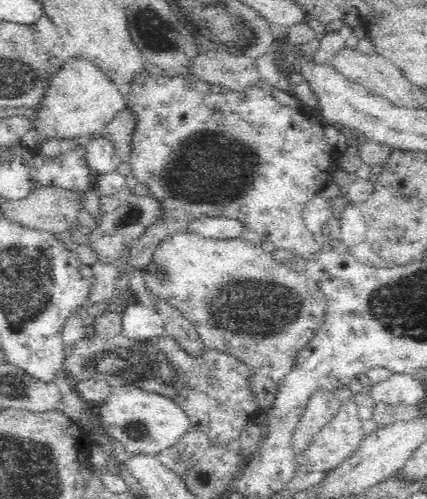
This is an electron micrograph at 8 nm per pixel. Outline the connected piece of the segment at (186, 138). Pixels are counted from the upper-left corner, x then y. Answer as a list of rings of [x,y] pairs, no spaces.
[[[146,72],[143,73],[141,78],[137,77],[130,90],[130,99],[126,101],[126,106],[127,109],[133,111],[139,117],[138,127],[136,133],[133,135],[132,153],[128,161],[132,169],[131,174],[135,177],[138,185],[144,185],[147,188],[149,196],[160,202],[158,208],[161,215],[147,231],[143,232],[143,235],[139,239],[133,241],[130,245],[126,266],[131,265],[138,270],[145,269],[150,264],[155,249],[159,247],[159,244],[173,238],[176,234],[189,231],[189,225],[204,216],[235,219],[245,226],[248,236],[272,243],[275,249],[287,249],[295,257],[303,256],[317,259],[317,254],[321,253],[323,245],[319,245],[315,241],[315,237],[313,237],[314,233],[306,227],[303,218],[303,209],[307,201],[317,195],[317,191],[325,189],[326,183],[332,179],[331,175],[336,171],[340,158],[333,149],[329,148],[324,126],[311,121],[311,119],[307,119],[297,109],[281,105],[281,102],[274,99],[267,92],[265,86],[257,87],[253,85],[247,91],[233,92],[220,84],[211,84],[202,79],[187,76],[168,77],[160,72],[149,74]]]

